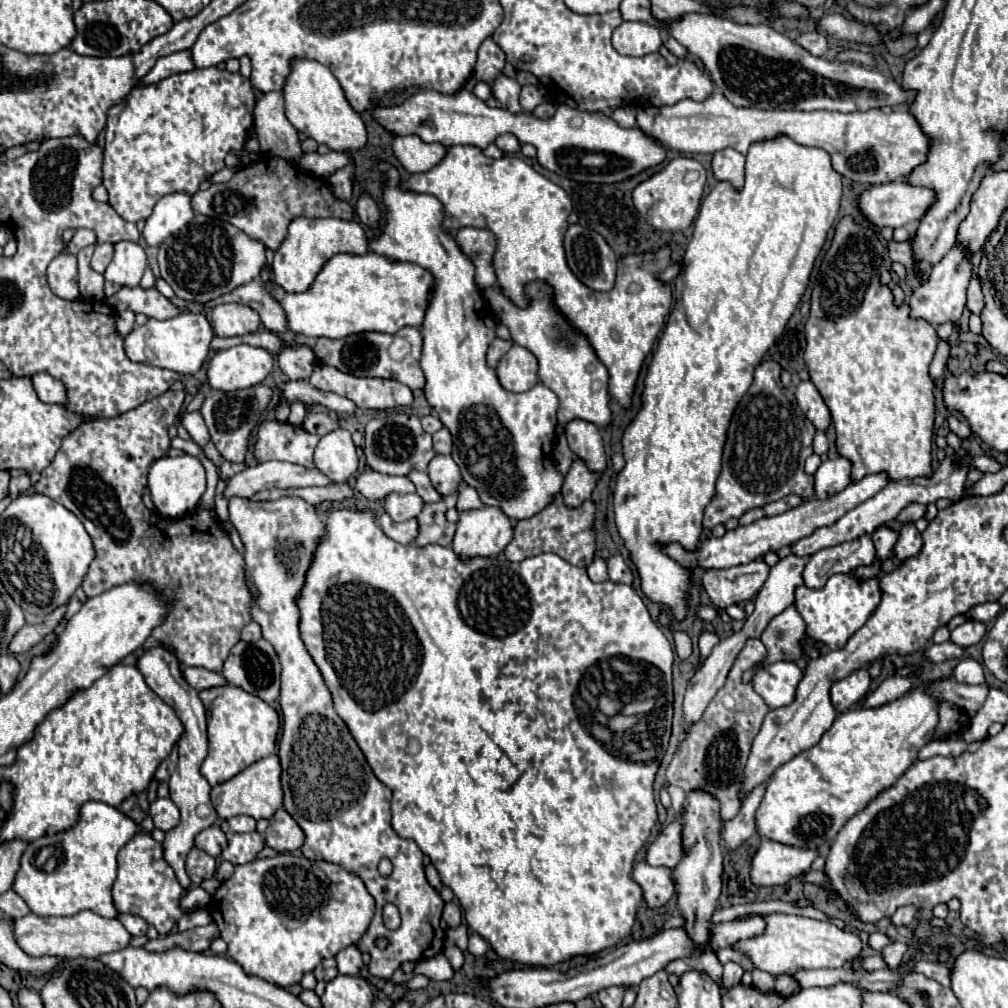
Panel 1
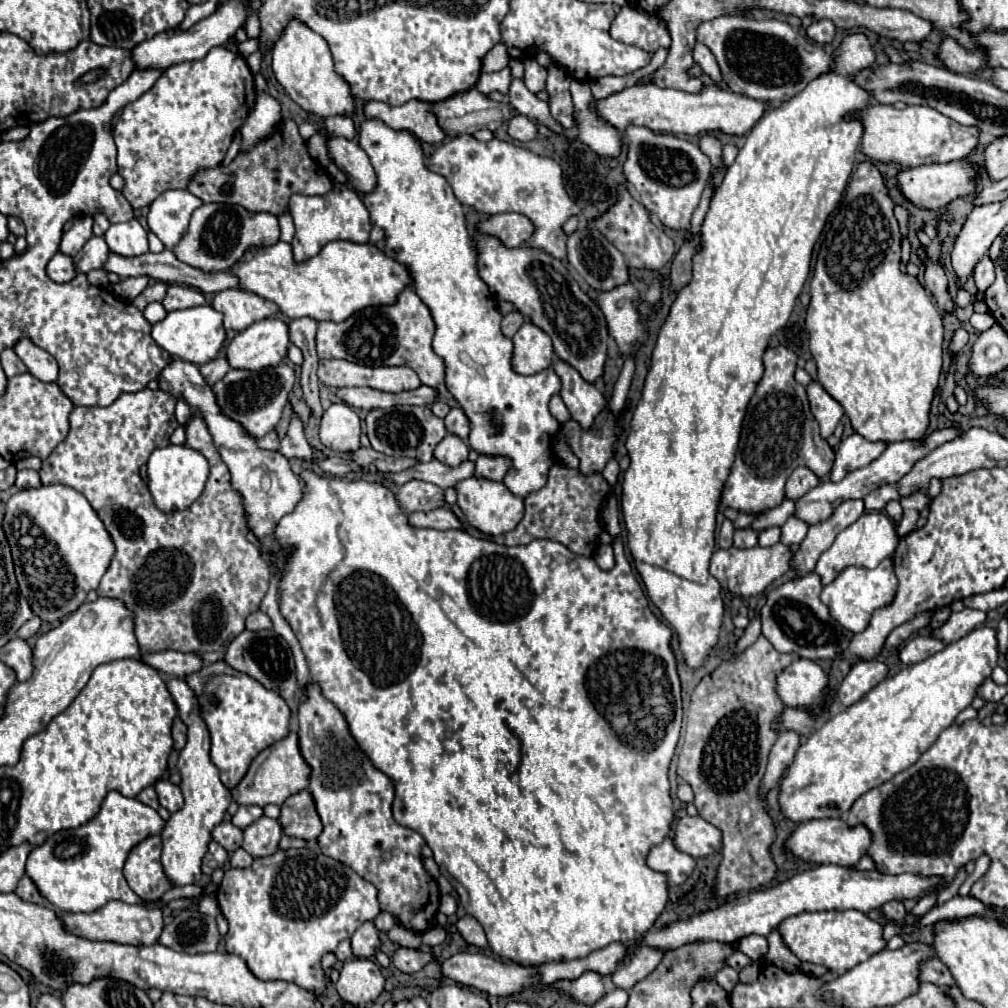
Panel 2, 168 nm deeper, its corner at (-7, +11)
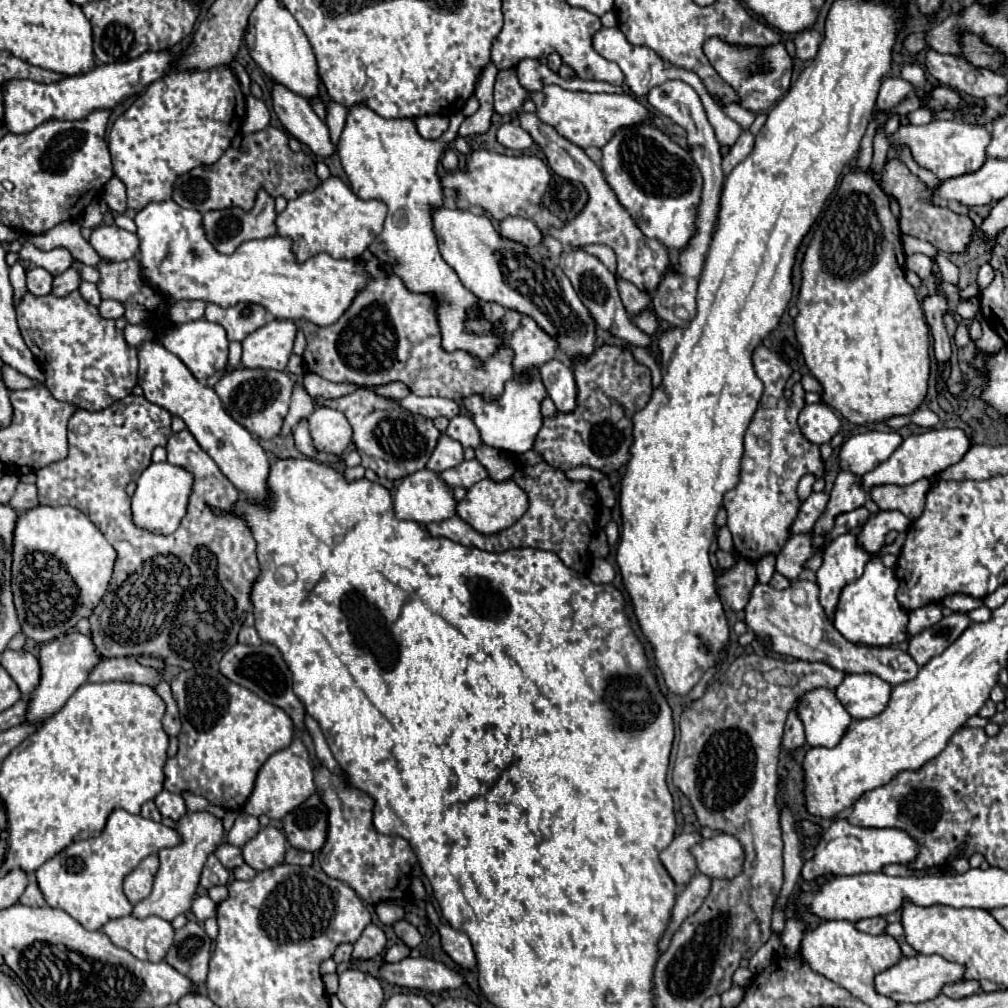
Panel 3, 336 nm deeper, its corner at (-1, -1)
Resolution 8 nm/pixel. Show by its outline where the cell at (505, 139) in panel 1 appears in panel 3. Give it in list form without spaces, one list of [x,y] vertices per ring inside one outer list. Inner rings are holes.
[[[515,121],[505,123],[505,125],[499,127],[499,131],[497,131],[497,141],[499,141],[501,145],[505,145],[505,147],[509,147],[509,149],[517,149],[517,151],[527,149],[527,147],[531,147],[531,143],[533,143],[531,135],[529,135],[525,129],[521,129],[521,125],[515,123]]]

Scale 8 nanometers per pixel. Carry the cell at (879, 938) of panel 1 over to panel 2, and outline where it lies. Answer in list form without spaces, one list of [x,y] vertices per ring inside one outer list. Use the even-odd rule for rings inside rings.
[[[955,895],[953,899],[949,899],[945,905],[931,909],[929,913],[923,915],[921,919],[921,927],[925,925],[933,925],[939,919],[953,919],[953,917],[971,917],[971,915],[981,915],[989,909],[989,905],[981,903],[979,899],[971,897],[971,895]]]

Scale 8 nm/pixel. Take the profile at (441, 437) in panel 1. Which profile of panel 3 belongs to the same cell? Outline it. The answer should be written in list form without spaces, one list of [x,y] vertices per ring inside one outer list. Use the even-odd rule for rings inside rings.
[[[457,415],[449,421],[449,427],[445,431],[447,437],[459,441],[463,447],[473,447],[477,449],[481,445],[481,437],[479,437],[479,431],[475,427],[475,423],[471,421],[471,417],[467,415]]]

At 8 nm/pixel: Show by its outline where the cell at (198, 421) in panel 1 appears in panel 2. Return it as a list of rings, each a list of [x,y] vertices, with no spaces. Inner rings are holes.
[[[143,389],[137,393],[123,393],[109,407],[75,407],[69,415],[69,437],[43,461],[39,473],[43,485],[59,483],[83,493],[111,533],[117,553],[97,587],[97,595],[117,599],[133,613],[135,637],[141,653],[165,649],[197,653],[207,665],[223,659],[227,643],[245,629],[247,615],[259,609],[271,573],[261,551],[247,541],[249,525],[243,497],[231,487],[229,469],[215,449],[213,439],[211,449],[203,449],[211,473],[201,497],[187,509],[187,513],[161,513],[155,507],[147,485],[139,475],[139,467],[147,463],[153,449],[167,447],[171,433],[179,427],[175,419],[175,403],[177,399],[171,393]]]

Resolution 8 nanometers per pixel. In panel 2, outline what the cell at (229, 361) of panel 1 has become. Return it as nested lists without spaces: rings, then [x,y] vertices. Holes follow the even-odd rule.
[[[269,317],[255,321],[245,331],[237,333],[229,347],[227,359],[231,367],[263,369],[281,363],[289,347],[289,327],[283,319]]]

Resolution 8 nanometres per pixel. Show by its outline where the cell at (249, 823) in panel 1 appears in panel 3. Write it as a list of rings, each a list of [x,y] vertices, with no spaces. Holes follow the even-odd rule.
[[[241,813],[241,815],[235,819],[235,825],[231,827],[231,831],[227,833],[227,841],[229,841],[231,845],[243,847],[253,835],[257,835],[257,831],[259,831],[259,821],[257,821],[257,817],[251,817],[251,815]]]

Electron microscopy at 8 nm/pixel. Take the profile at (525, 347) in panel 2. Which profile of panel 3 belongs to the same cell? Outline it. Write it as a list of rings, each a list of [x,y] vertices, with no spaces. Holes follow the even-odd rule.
[[[531,317],[521,319],[521,327],[507,339],[513,351],[513,369],[517,373],[527,373],[539,369],[555,357],[557,343],[547,333],[543,333]]]

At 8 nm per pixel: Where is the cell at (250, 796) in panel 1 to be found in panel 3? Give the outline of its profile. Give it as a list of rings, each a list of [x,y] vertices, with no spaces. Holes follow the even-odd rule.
[[[293,739],[293,743],[277,753],[273,753],[263,767],[257,773],[253,793],[249,795],[247,803],[243,805],[243,811],[247,815],[259,817],[267,815],[273,821],[283,819],[291,809],[299,807],[311,793],[315,793],[313,785],[313,767],[311,767],[311,757],[303,745],[301,739]]]

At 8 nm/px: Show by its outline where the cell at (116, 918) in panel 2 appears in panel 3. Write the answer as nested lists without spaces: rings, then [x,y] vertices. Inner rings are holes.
[[[133,915],[111,919],[101,933],[109,935],[115,947],[121,947],[143,961],[163,961],[167,949],[173,945],[173,927],[159,917],[137,919]]]

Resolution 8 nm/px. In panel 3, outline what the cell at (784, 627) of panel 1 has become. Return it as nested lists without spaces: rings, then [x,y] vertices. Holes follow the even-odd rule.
[[[793,581],[791,587],[777,591],[769,585],[757,583],[753,589],[753,595],[745,607],[745,623],[755,633],[757,639],[763,639],[767,649],[789,655],[801,661],[819,661],[825,663],[837,671],[843,673],[873,673],[881,679],[885,679],[889,685],[899,685],[903,681],[909,681],[917,675],[919,665],[913,661],[913,657],[897,647],[863,647],[849,643],[827,619],[825,609],[819,603],[819,589],[811,581]],[[791,591],[805,591],[807,599],[805,603],[797,605],[791,599]]]

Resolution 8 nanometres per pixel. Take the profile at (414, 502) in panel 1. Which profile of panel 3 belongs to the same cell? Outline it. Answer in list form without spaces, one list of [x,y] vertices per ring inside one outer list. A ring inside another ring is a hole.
[[[421,469],[401,481],[393,505],[397,519],[425,525],[453,517],[457,503],[451,489],[437,477],[437,473]]]

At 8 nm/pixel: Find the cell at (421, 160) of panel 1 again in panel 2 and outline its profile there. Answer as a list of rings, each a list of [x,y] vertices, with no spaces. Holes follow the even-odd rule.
[[[365,101],[363,113],[365,117],[377,117],[385,121],[391,129],[407,129],[425,143],[439,143],[445,139],[431,103],[425,101],[409,101],[399,107],[391,107],[381,101]]]

